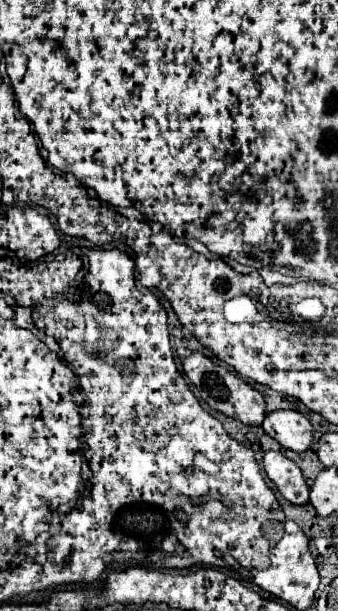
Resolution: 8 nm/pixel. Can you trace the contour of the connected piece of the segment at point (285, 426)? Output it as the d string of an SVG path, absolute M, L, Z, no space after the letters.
M277 409L267 413L261 427L283 447L297 453L307 451L313 439L313 427L309 419L293 409Z

